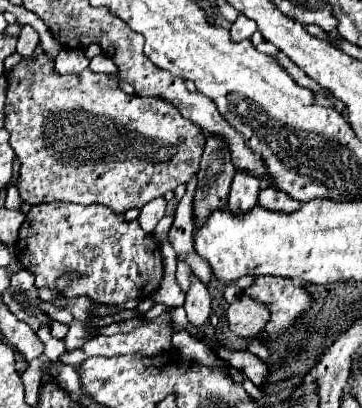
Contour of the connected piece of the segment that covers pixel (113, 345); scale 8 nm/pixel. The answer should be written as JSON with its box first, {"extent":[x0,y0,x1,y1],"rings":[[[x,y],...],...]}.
{"extent":[60,308,172,364],"rings":[[[172,308],[162,312],[158,318],[148,320],[128,334],[118,336],[96,336],[82,348],[64,352],[60,360],[64,364],[80,364],[92,356],[118,356],[118,354],[146,354],[156,356],[158,352],[172,352],[172,328],[168,328]]]}

